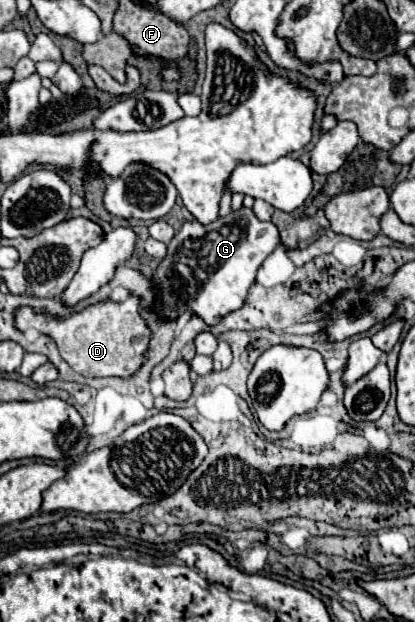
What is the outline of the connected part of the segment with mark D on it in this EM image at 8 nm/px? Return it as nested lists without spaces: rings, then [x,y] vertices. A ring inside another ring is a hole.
[[[128,295],[126,301],[104,299],[94,305],[84,307],[78,313],[68,317],[56,317],[48,311],[36,311],[34,307],[16,309],[16,329],[36,329],[42,335],[48,335],[58,345],[62,359],[84,377],[118,377],[126,379],[134,375],[144,363],[150,347],[152,331],[140,315],[140,297]]]

